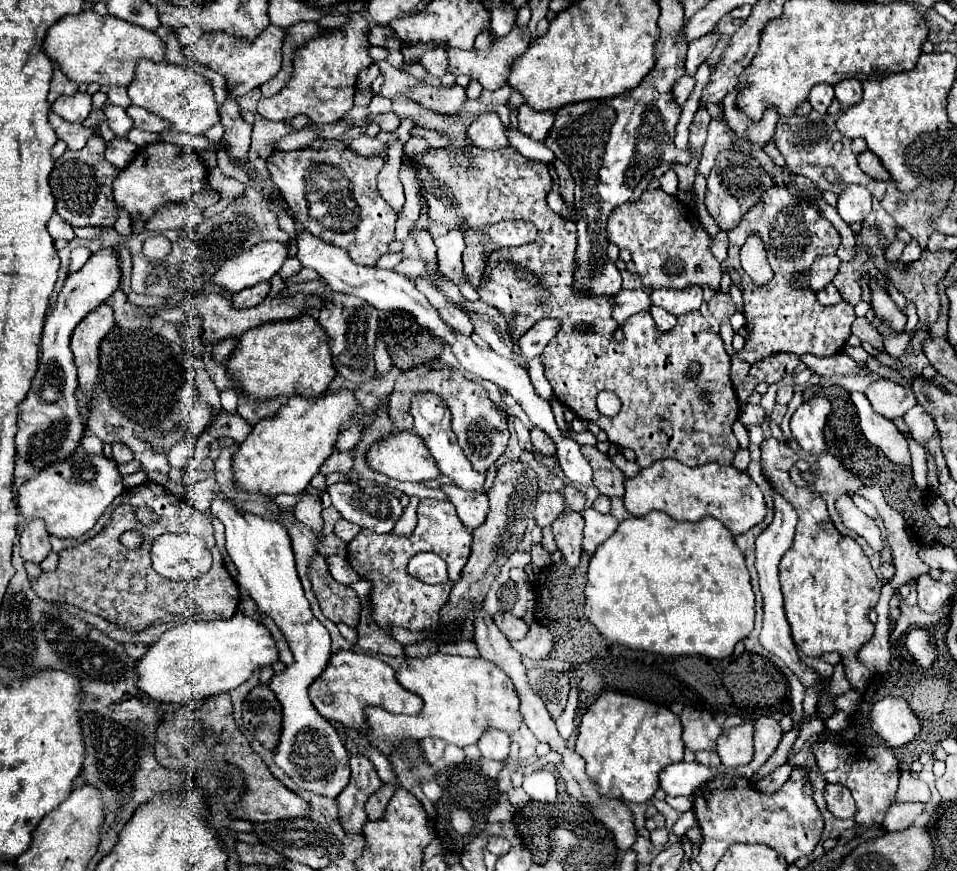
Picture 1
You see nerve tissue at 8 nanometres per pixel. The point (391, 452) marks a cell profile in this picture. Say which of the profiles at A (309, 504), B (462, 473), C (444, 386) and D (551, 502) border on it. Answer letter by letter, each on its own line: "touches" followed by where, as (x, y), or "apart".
A: apart
B: touches (429, 451)
C: touches (401, 431)
D: apart

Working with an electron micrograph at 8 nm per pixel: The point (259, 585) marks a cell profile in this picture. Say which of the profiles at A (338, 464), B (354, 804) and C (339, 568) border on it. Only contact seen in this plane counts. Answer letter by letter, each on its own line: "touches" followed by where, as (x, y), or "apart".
A: apart
B: touches (349, 778)
C: apart

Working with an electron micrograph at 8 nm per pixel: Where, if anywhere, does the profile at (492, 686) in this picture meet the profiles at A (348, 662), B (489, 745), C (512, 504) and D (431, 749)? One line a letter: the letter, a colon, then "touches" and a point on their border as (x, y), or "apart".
A: touches (395, 713)
B: touches (493, 729)
C: touches (423, 656)
D: touches (435, 737)

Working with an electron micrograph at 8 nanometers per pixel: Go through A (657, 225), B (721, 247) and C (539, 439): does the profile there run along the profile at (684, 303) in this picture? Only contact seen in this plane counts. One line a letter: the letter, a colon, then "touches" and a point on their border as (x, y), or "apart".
A: touches (676, 289)
B: apart
C: apart

